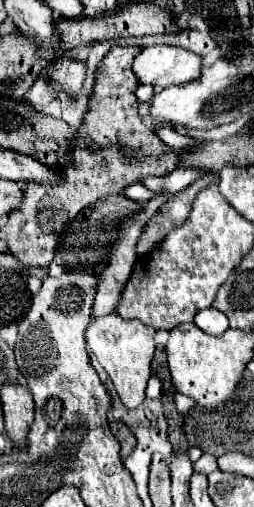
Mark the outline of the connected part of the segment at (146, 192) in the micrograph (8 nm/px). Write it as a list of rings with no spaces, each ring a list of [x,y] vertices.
[[[133,184],[133,186],[131,186],[131,188],[127,188],[123,194],[125,194],[127,198],[131,198],[131,200],[139,202],[139,204],[147,204],[147,200],[151,200],[151,196],[157,196],[153,190],[145,188],[143,184]]]

